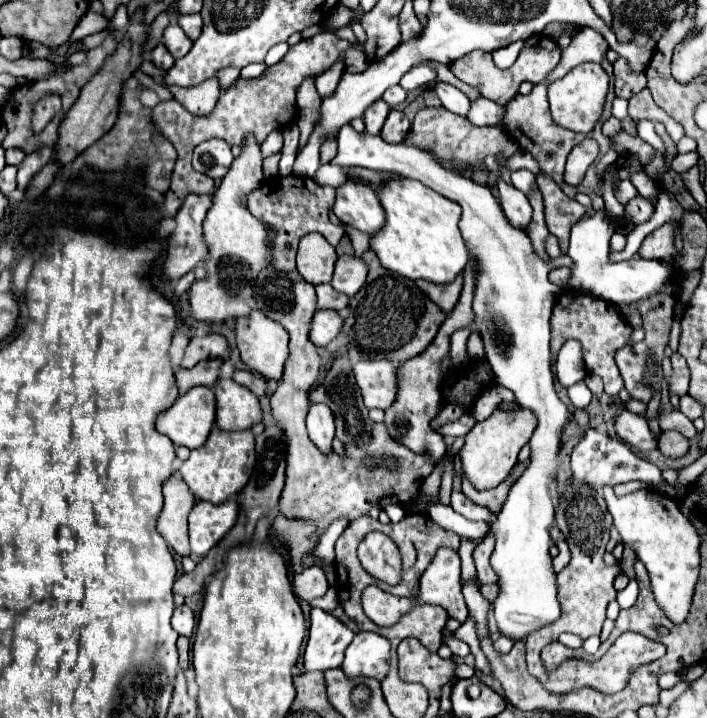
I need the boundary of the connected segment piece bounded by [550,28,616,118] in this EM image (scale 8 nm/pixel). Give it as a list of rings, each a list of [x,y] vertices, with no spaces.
[[[580,28],[578,34],[572,38],[570,46],[566,50],[562,50],[562,60],[560,64],[554,68],[554,72],[550,74],[550,80],[562,78],[566,76],[572,68],[576,68],[582,62],[596,62],[600,64],[608,76],[610,76],[610,87],[608,92],[608,100],[604,104],[604,112],[602,118],[610,118],[610,108],[612,108],[612,100],[616,98],[614,94],[614,77],[613,65],[606,60],[606,52],[608,52],[608,42],[592,28]]]

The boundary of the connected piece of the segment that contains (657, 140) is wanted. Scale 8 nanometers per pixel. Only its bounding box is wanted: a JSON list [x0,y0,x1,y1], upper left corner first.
[637,119,666,158]

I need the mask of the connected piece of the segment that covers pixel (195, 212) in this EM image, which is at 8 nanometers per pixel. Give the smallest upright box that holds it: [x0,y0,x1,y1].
[162,194,212,280]

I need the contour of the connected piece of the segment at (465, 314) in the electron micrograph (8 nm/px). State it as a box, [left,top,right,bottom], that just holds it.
[384,258,478,462]

